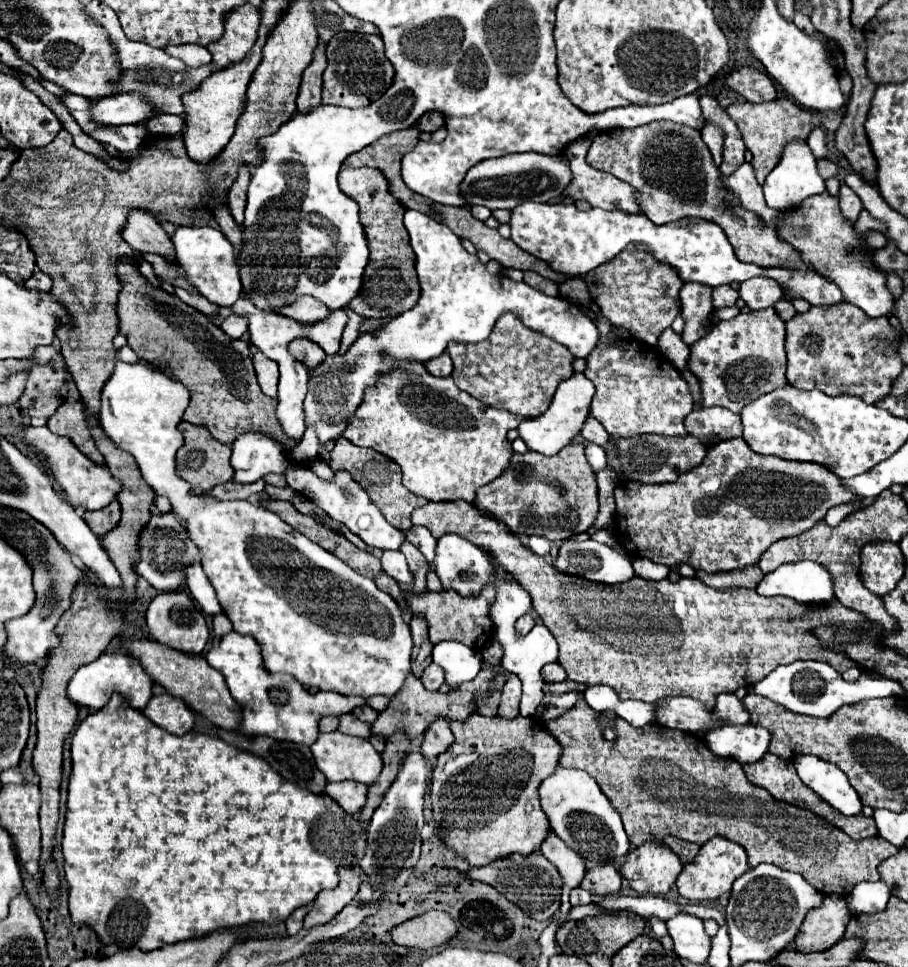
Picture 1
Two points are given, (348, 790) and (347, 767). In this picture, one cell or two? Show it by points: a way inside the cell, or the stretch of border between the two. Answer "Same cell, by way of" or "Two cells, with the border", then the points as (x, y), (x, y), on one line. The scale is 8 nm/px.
Two cells, with the border (330, 781), (355, 780), (356, 782), (365, 784), (367, 787), (369, 787)

